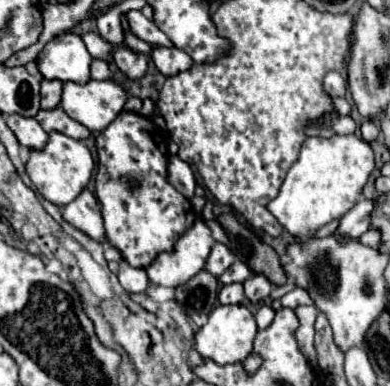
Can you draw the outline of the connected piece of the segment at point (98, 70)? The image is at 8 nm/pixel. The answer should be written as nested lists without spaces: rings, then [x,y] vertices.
[[[93,59],[93,63],[91,63],[91,79],[97,79],[97,81],[107,81],[107,79],[111,79],[109,65],[107,65],[105,61]]]

